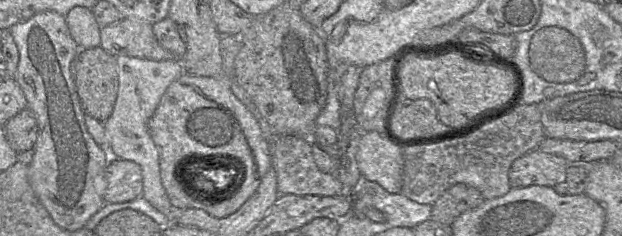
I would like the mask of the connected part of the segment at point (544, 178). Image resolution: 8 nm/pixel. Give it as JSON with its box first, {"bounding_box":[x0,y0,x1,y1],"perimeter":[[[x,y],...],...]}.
{"bounding_box":[509,149,569,188],"perimeter":[[[535,149],[512,163],[509,183],[512,188],[554,187],[562,181],[569,165],[561,156]]]}

